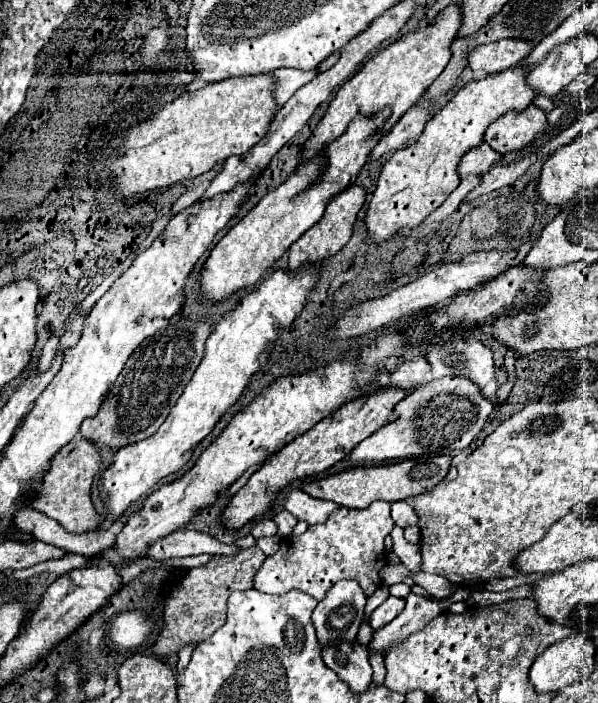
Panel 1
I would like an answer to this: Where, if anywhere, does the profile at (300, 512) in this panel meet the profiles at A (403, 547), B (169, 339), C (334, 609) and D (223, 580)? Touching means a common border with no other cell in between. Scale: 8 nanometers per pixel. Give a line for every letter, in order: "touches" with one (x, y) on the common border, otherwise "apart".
A: apart
B: apart
C: apart
D: apart

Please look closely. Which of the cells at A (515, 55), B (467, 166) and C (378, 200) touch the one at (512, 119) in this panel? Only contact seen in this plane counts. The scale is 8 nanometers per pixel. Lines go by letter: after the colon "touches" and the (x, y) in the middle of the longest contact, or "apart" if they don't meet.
A: apart
B: touches (492, 147)
C: touches (499, 117)

